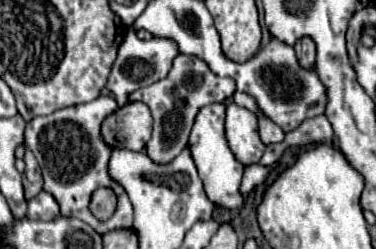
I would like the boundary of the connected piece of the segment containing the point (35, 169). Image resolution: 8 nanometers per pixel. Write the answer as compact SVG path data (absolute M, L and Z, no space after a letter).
M26 149L24 162L24 196L26 196L26 200L32 200L43 189L42 172L36 158L34 158L34 154L32 154L32 150Z

